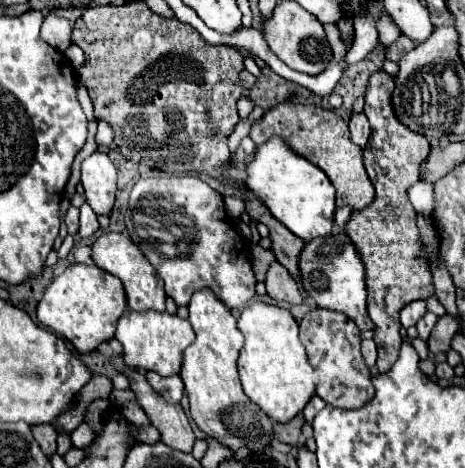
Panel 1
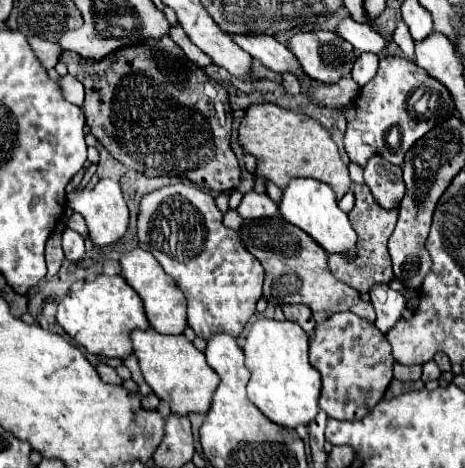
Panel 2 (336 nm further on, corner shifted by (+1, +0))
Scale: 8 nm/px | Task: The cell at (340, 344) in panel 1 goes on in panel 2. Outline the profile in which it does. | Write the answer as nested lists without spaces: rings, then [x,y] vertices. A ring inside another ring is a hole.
[[[353,312],[333,314],[323,324],[317,324],[309,342],[309,360],[321,372],[323,380],[319,406],[329,418],[337,420],[361,420],[383,398],[393,380],[395,358],[385,334],[373,322]]]

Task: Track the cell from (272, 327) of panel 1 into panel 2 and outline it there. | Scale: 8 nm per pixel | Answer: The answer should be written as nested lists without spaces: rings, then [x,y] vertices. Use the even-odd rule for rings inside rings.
[[[259,318],[245,342],[245,364],[251,370],[247,384],[249,400],[275,424],[285,428],[307,426],[319,412],[321,374],[309,364],[309,336],[299,324]]]

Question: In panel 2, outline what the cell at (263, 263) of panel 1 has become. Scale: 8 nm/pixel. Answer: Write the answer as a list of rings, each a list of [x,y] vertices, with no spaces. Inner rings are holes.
[[[251,104],[239,124],[239,144],[257,160],[255,192],[264,193],[267,182],[285,188],[293,178],[321,180],[333,188],[337,200],[351,188],[351,178],[339,156],[337,144],[331,134],[307,114],[285,110],[275,104]]]

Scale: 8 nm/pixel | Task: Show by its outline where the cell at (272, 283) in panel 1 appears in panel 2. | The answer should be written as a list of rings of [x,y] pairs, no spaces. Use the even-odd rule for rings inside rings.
[[[287,304],[287,306],[283,306],[283,314],[285,314],[285,318],[287,320],[291,320],[291,322],[297,322],[309,336],[313,334],[313,330],[315,330],[315,320],[313,320],[313,314],[311,314],[311,310],[307,308],[307,306],[303,306],[303,304]]]

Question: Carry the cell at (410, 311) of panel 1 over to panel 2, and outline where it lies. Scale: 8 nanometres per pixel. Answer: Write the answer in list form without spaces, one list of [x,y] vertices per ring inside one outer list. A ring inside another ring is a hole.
[[[387,284],[373,286],[369,290],[369,296],[371,296],[371,304],[373,304],[375,312],[377,312],[375,326],[381,332],[387,332],[401,318],[401,312],[405,310],[405,300],[403,300],[401,292],[391,290]]]

